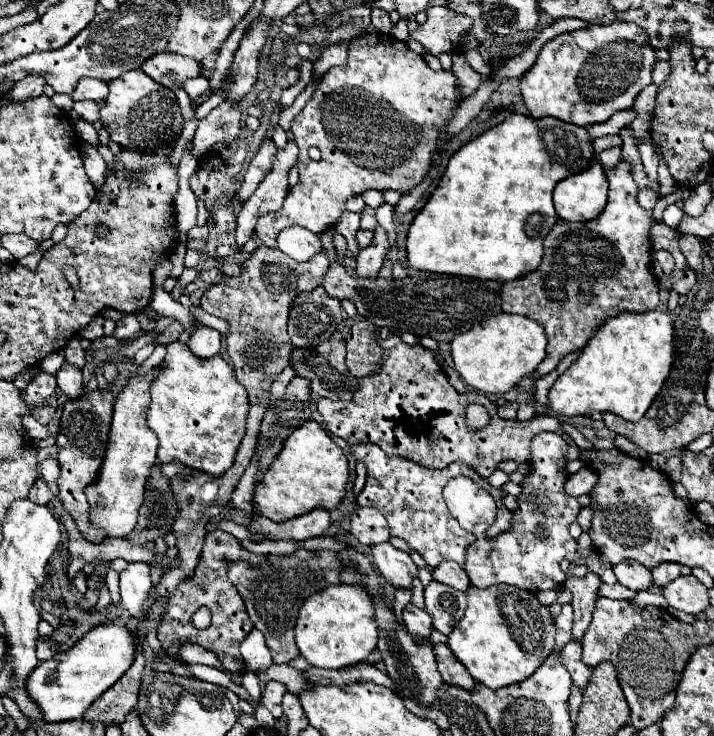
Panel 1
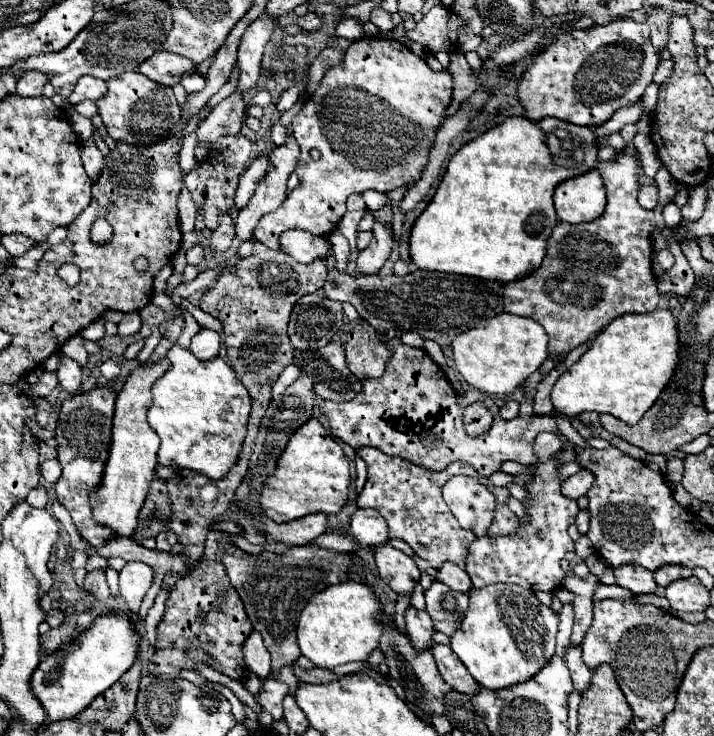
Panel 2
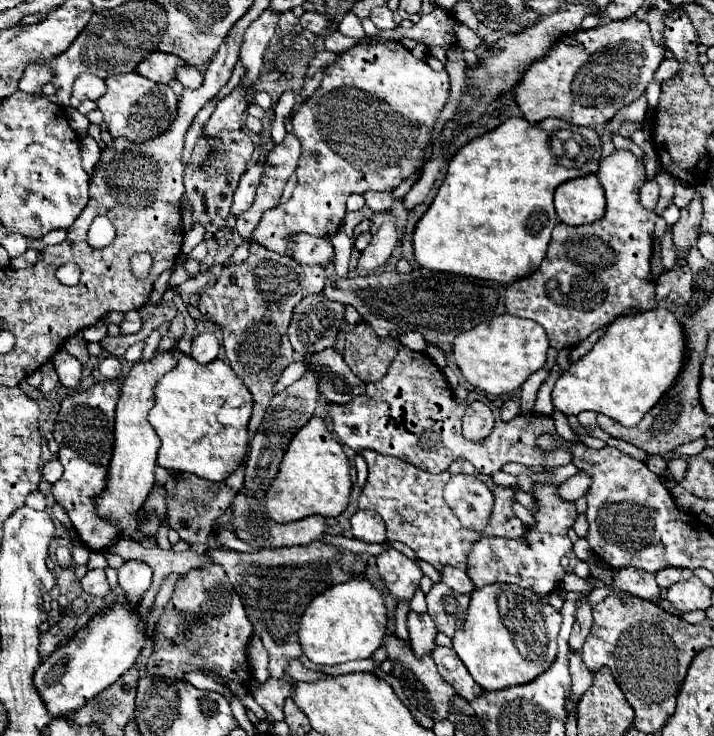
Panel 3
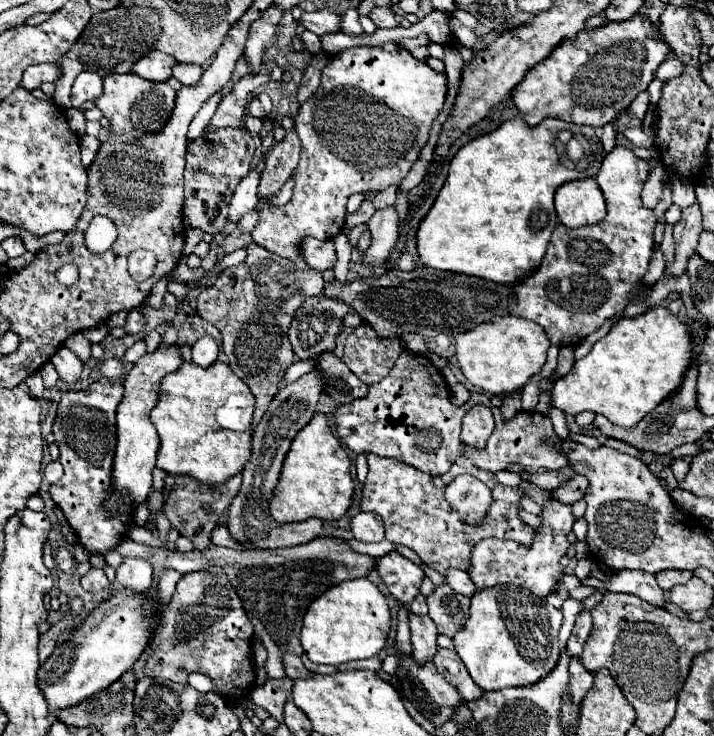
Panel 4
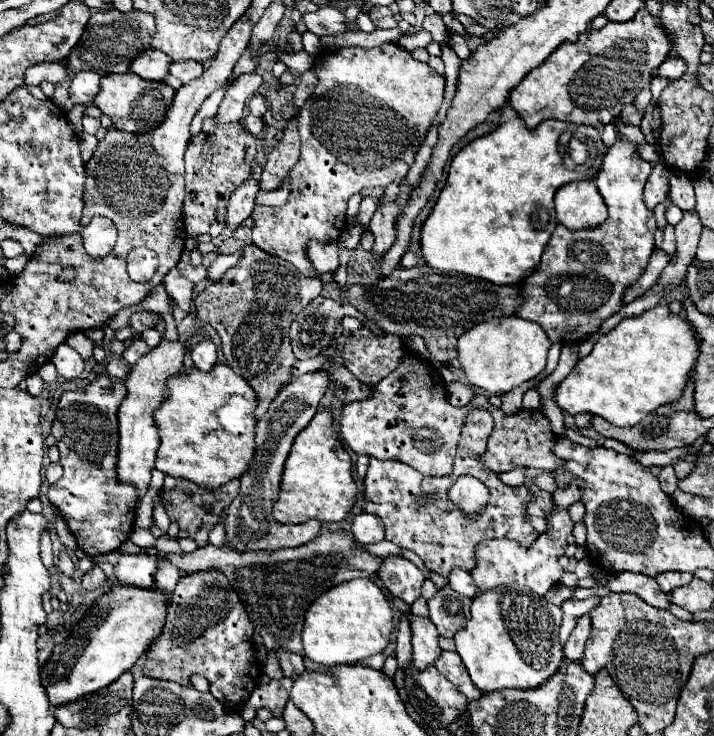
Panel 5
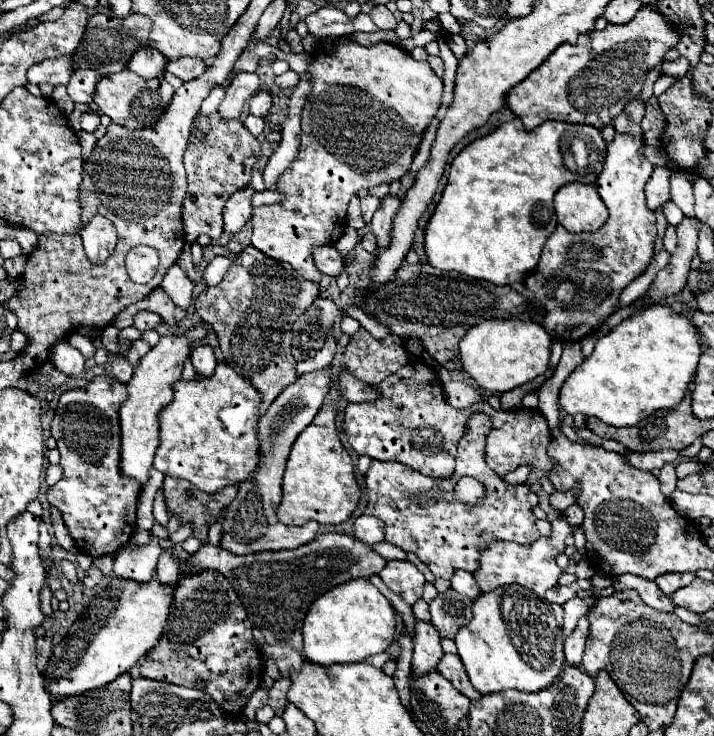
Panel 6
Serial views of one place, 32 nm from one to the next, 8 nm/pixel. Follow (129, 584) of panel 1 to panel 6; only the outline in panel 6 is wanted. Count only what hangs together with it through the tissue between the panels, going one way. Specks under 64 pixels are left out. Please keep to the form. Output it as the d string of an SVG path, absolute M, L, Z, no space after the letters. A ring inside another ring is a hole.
M150 536L150 542L146 546L130 542L126 548L116 552L114 574L120 578L126 578L126 580L148 582L154 574L160 552L162 552L162 548L160 548L158 536Z

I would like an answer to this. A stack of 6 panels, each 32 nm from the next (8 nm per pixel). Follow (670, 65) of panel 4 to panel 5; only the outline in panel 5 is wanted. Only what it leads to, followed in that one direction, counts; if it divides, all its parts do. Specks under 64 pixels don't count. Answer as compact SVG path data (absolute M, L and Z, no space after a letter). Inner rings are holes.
M680 58L664 60L664 62L662 62L662 66L658 68L658 76L670 78L670 80L680 78L684 72L686 72L686 64L684 64L684 60L680 60Z

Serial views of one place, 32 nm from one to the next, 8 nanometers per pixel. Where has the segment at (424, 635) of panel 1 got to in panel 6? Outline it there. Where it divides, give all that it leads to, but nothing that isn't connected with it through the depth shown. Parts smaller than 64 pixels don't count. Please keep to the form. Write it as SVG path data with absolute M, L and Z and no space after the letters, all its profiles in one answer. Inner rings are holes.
M416 622L412 674L424 676L428 672L436 672L442 656L444 656L444 652L442 652L440 636L438 636L436 628L430 622Z

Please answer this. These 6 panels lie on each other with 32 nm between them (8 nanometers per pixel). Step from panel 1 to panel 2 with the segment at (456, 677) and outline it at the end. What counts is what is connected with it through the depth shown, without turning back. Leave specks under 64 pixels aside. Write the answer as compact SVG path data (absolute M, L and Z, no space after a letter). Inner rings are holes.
M434 644L432 646L432 656L436 660L436 666L438 666L442 678L454 690L462 690L462 694L468 694L468 698L472 698L474 692L480 690L480 686L472 680L470 672L464 668L464 664L460 664L460 658L452 652L450 646Z

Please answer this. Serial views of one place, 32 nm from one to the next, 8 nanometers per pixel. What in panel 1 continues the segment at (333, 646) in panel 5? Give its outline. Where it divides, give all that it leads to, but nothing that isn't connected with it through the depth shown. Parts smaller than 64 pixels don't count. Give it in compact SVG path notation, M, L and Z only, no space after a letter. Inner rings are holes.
M336 584L312 594L300 608L296 622L296 644L300 654L316 668L342 668L364 662L378 644L374 600L368 590Z

